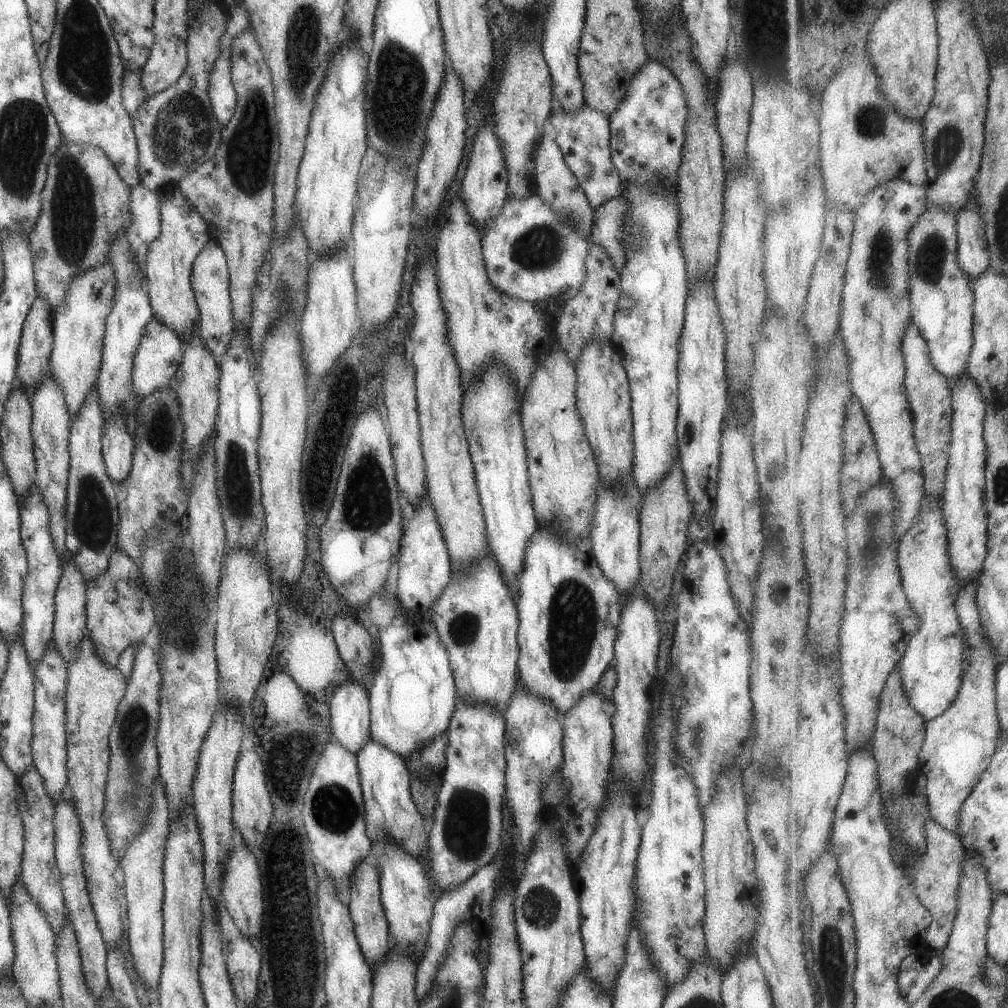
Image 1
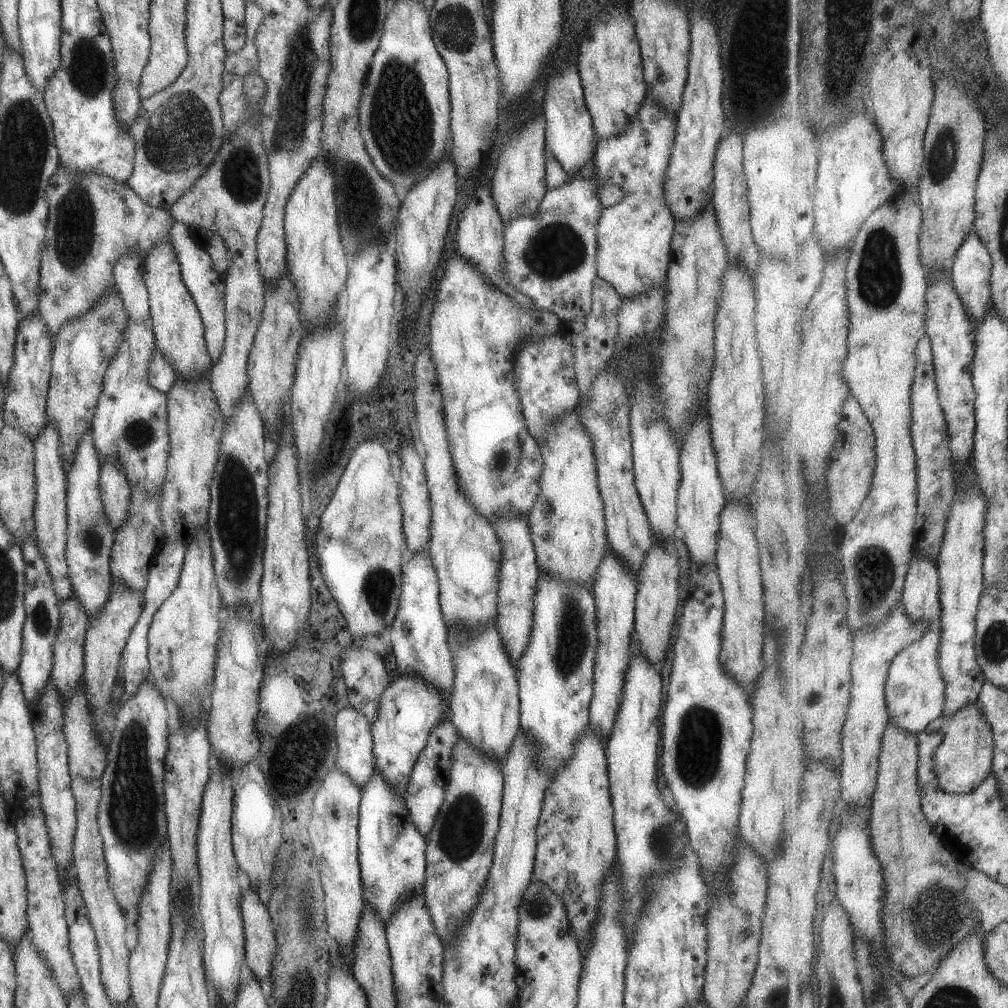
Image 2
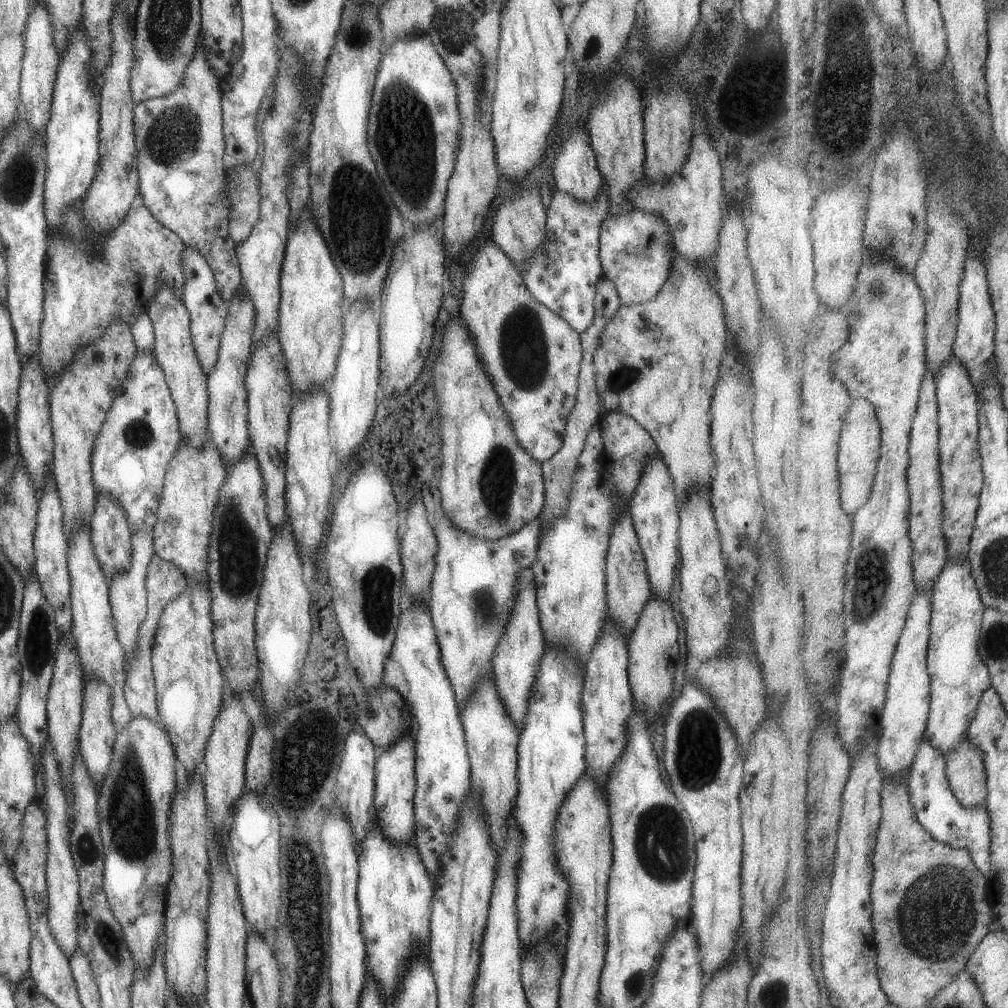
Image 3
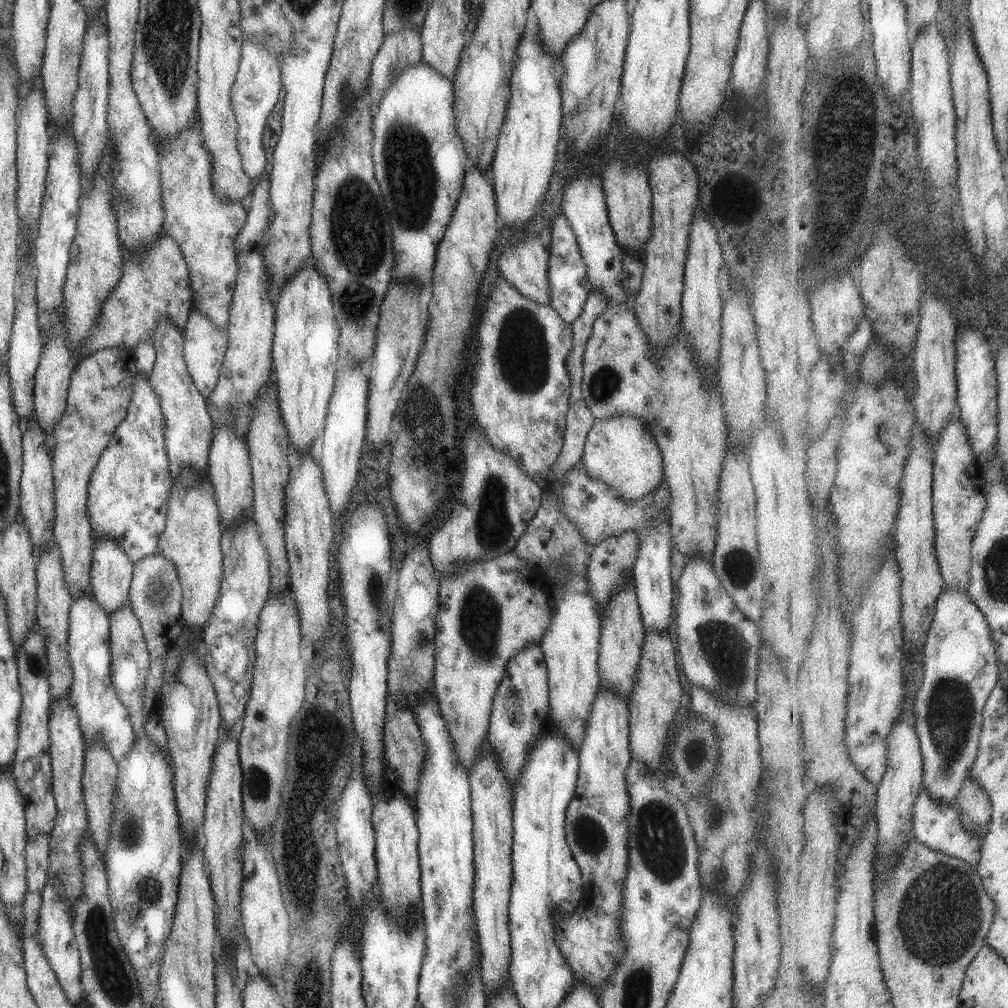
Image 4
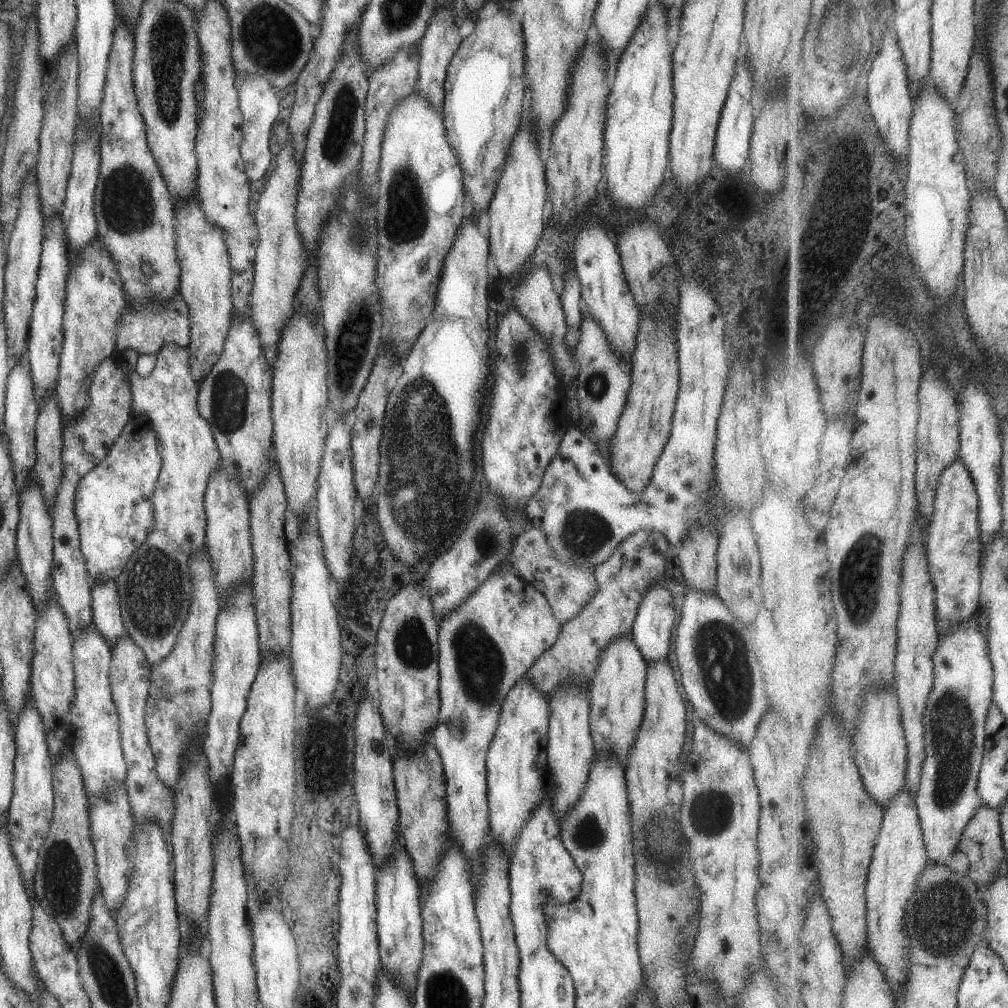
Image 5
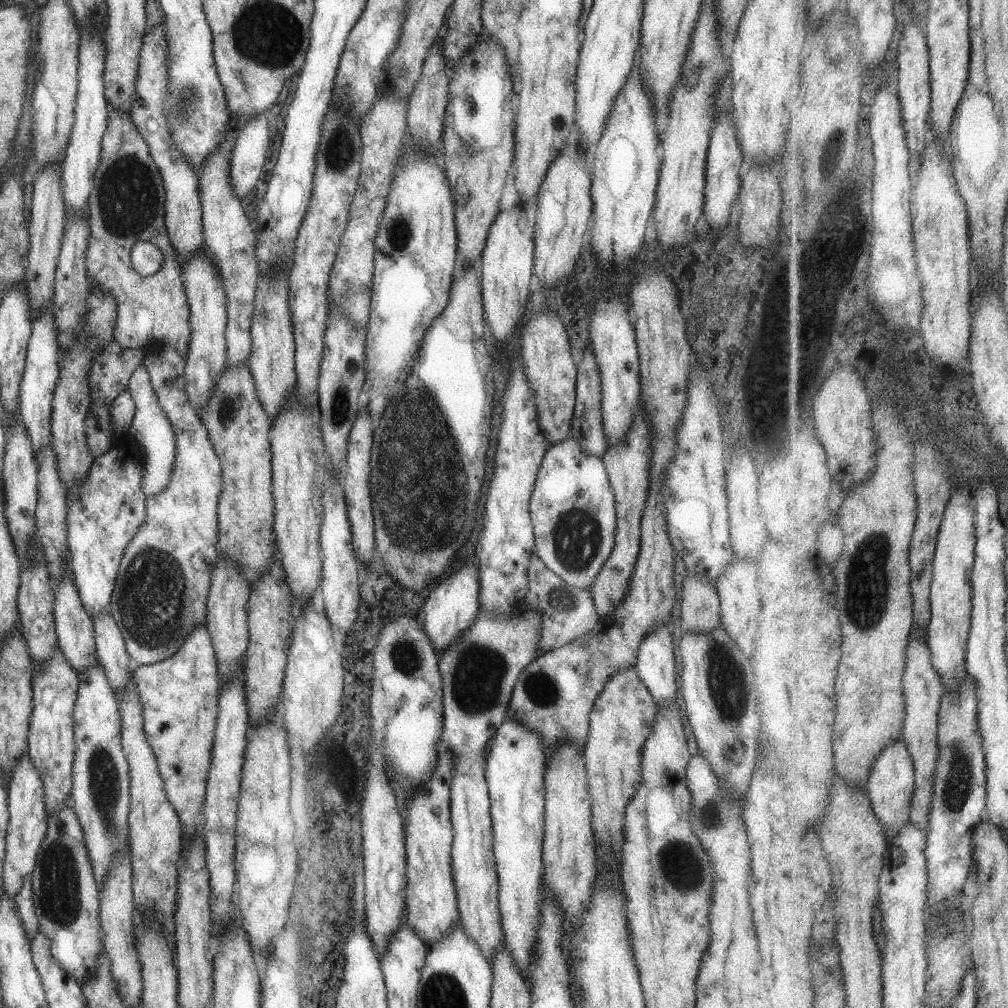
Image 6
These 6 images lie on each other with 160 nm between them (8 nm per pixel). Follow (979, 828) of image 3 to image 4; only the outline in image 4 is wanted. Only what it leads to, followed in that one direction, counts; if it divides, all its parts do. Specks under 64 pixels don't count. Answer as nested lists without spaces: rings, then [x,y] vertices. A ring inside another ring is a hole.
[[[922,788],[918,802],[914,808],[914,838],[931,850],[945,853],[946,855],[967,861],[972,866],[977,866],[982,857],[982,842],[976,833],[969,832],[963,828],[960,821],[958,806],[935,801],[928,790]]]

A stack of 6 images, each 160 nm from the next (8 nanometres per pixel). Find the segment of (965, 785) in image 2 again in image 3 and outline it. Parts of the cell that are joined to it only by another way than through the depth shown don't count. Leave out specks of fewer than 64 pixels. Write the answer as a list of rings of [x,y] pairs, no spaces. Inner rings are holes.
[[[967,738],[946,761],[947,778],[953,794],[968,809],[988,804],[988,776],[982,752]]]

